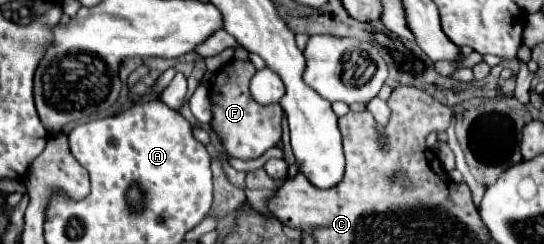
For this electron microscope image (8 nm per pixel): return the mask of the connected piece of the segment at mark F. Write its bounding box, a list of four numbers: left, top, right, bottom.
[208,59,282,159]

